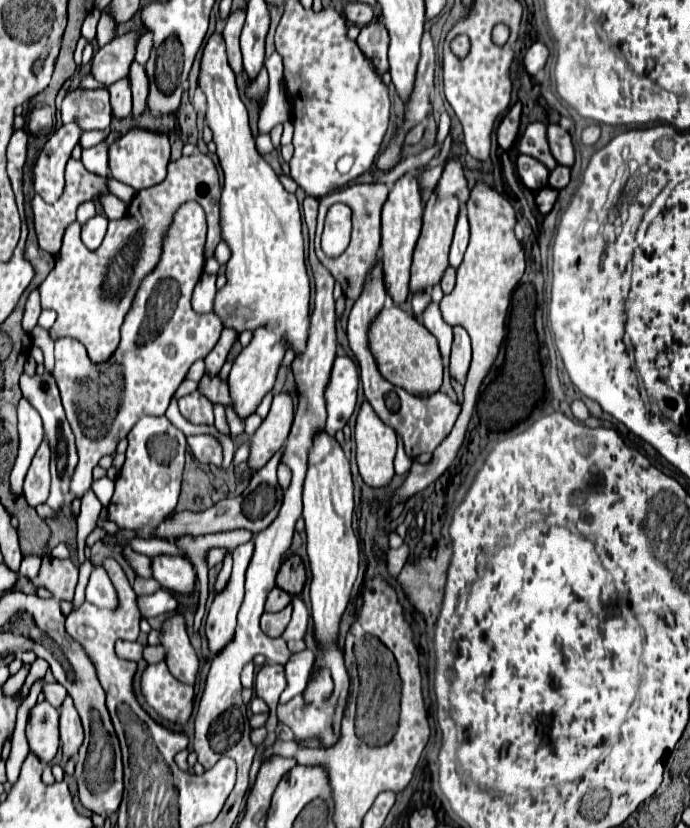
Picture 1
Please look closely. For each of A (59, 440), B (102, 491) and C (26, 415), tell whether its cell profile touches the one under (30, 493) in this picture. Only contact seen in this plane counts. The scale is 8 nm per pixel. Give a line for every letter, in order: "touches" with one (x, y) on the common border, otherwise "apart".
A: touches (50, 467)
B: apart
C: touches (30, 465)

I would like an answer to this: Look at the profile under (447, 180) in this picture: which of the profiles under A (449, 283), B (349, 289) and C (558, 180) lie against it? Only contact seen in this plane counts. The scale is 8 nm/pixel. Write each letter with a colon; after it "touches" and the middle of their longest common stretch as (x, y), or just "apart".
A: touches (444, 274)
B: apart
C: apart

